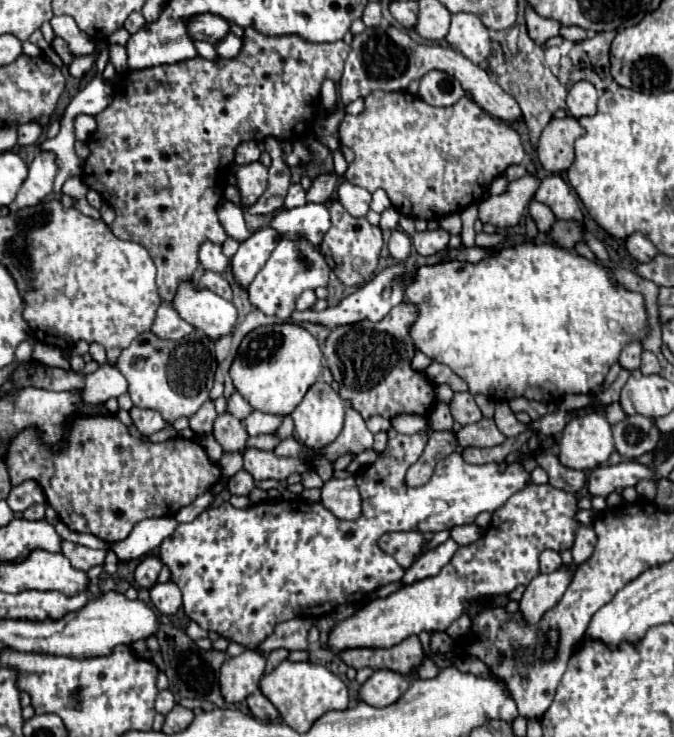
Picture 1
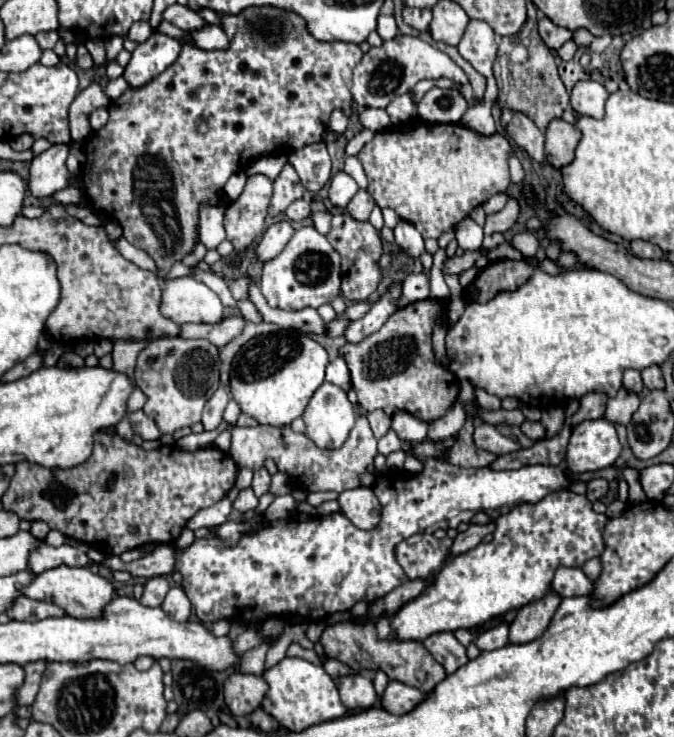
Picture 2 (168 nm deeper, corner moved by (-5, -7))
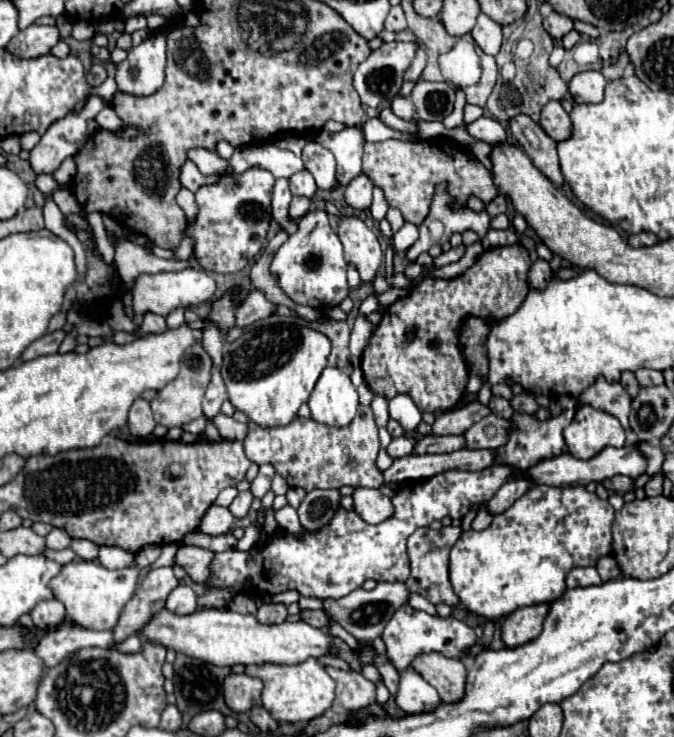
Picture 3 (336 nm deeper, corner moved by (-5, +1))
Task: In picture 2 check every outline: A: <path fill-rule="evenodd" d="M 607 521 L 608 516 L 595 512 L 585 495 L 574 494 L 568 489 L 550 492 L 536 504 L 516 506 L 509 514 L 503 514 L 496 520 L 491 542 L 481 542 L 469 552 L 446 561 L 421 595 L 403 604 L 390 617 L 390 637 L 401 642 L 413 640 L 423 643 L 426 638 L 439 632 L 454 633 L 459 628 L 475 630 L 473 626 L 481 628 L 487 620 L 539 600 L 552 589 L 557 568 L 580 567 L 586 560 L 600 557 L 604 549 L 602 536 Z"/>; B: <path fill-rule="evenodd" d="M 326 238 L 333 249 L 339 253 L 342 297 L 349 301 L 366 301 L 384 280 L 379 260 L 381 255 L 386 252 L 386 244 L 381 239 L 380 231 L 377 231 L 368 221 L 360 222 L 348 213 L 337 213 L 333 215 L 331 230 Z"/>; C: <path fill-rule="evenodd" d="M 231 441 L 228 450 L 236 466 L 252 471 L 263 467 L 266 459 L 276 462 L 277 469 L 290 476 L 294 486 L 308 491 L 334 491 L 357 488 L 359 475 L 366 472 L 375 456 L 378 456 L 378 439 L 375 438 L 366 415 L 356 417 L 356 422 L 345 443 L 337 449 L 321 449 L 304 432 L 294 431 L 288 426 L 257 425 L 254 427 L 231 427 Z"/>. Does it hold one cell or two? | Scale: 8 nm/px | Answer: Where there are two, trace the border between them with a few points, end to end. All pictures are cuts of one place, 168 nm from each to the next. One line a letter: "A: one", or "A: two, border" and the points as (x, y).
A: one
B: one
C: one

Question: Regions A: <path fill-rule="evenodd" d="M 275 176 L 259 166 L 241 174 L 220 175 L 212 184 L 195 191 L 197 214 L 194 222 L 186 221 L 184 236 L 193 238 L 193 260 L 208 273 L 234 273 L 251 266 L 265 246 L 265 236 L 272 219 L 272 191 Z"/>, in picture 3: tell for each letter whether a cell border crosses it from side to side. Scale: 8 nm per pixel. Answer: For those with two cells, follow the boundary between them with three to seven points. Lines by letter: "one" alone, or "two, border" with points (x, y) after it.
A: one

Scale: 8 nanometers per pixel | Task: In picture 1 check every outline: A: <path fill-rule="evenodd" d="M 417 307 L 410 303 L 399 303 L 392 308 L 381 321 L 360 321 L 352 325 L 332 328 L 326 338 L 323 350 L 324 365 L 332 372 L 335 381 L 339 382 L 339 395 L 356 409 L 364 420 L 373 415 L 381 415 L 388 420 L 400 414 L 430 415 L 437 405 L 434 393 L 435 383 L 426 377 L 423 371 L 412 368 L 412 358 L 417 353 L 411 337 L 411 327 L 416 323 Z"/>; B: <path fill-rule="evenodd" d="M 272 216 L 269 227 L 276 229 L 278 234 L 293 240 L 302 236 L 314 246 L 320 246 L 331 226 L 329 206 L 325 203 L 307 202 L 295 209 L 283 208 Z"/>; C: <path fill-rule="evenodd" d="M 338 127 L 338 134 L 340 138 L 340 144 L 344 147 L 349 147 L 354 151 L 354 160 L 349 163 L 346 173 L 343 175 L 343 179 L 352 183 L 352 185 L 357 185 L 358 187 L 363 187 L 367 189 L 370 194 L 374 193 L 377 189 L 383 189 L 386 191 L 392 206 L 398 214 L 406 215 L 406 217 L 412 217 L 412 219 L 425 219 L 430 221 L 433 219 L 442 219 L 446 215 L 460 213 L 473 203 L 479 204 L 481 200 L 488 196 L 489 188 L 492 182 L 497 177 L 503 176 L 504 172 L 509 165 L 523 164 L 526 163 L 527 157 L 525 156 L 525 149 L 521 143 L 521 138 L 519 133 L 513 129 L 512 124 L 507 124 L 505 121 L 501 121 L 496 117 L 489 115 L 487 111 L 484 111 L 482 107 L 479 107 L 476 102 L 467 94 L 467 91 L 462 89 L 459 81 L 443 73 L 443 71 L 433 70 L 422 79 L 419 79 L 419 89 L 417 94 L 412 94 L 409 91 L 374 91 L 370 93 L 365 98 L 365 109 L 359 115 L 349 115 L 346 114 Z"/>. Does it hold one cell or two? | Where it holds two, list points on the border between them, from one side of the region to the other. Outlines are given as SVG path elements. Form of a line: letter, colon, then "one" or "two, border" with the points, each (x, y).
A: one
B: one
C: two, border (416, 95), (433, 106), (450, 106), (462, 96), (467, 95)

